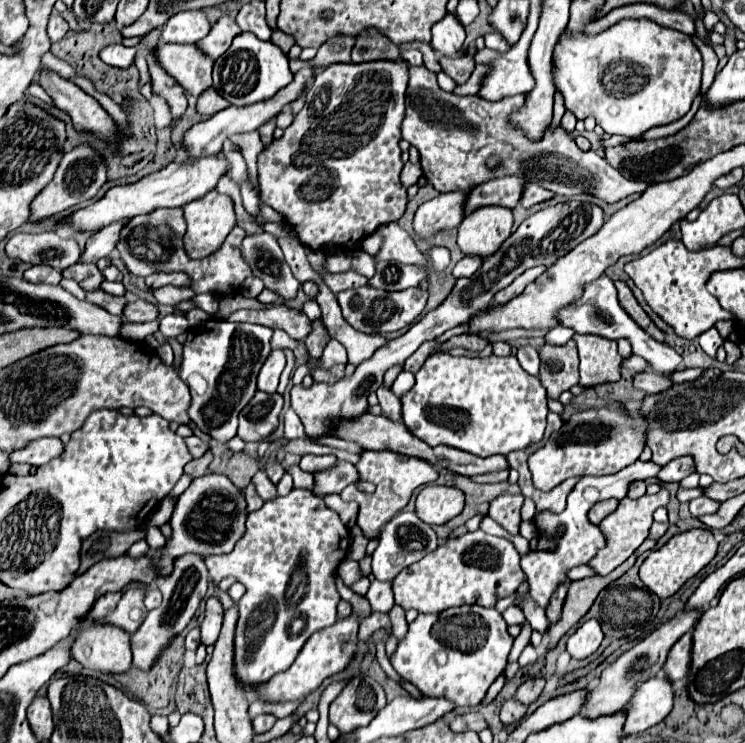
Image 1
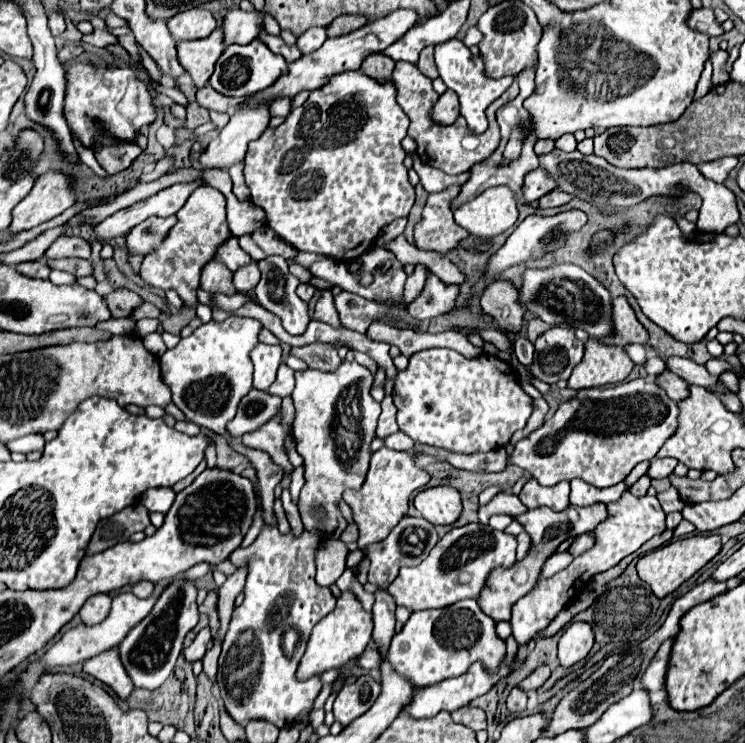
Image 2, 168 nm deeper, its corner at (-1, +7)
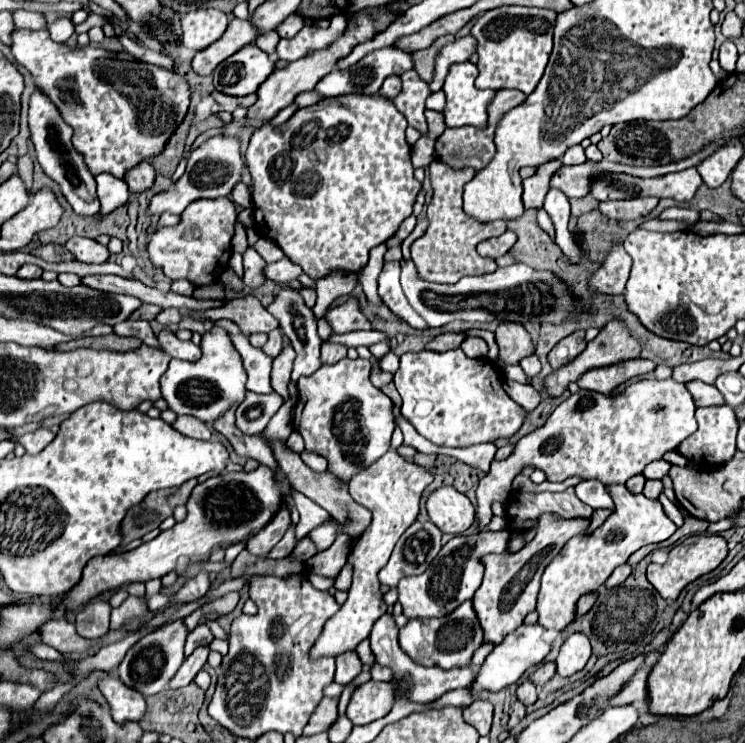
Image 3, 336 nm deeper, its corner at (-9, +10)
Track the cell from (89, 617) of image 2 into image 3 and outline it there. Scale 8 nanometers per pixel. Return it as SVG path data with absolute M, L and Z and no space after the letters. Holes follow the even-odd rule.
M90 602L76 614L76 632L84 638L100 638L108 632L110 624L110 604Z

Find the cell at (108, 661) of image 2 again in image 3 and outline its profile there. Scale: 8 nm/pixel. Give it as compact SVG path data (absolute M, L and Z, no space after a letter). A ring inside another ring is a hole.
M108 674L108 680L100 682L100 692L104 694L110 706L110 716L120 726L126 722L140 722L144 718L146 714L144 696L136 690L128 690L128 686L124 686L120 678L116 678L116 674Z

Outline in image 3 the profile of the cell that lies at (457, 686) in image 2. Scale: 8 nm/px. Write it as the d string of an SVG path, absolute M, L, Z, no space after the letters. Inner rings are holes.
M522 624L520 628L516 628L514 632L510 632L504 642L500 646L496 646L488 658L484 660L484 664L478 668L478 676L476 676L476 682L472 684L472 694L476 694L478 690L502 690L514 682L520 680L520 676L540 664L550 652L550 642L546 642L546 636L544 636L544 628L540 628L540 624Z

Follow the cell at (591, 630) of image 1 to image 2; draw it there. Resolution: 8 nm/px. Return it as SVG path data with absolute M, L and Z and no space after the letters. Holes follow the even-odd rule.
M586 621L570 623L558 643L558 659L562 667L572 667L582 661L594 645L594 629Z

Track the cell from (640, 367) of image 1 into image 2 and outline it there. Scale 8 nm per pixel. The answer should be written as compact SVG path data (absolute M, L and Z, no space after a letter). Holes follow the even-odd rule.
M648 357L644 369L648 375L660 375L666 369L666 365L664 365L664 359L660 359L660 357Z

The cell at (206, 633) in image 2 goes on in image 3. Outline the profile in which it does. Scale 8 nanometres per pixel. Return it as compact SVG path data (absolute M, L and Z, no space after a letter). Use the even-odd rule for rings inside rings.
M196 648L196 652L184 660L184 664L182 664L180 670L176 672L176 676L168 682L168 690L178 690L178 688L182 688L182 686L188 686L188 684L194 680L194 676L202 670L202 666L206 664L208 652L210 652L210 650Z

